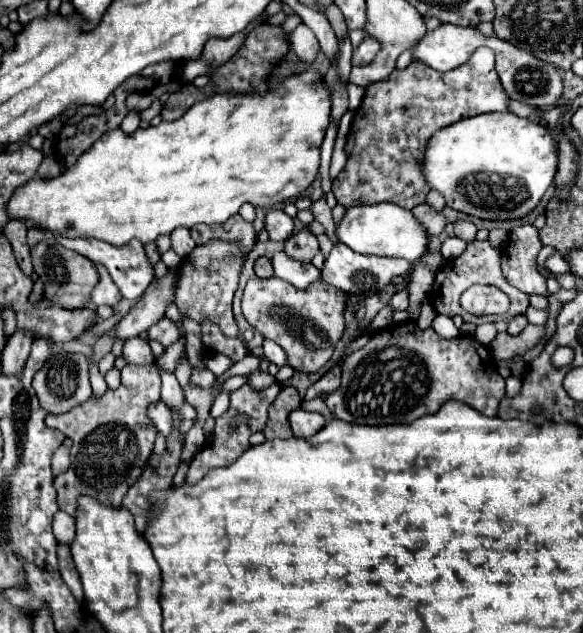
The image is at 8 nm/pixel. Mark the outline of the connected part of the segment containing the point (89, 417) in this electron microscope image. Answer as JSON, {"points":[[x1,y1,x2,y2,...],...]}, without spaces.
{"points":[[125,365,119,389,109,389,99,401,91,397,69,413,45,417,46,425,73,439,71,465,53,481,61,511,75,517,79,495,89,495,109,507,121,507,121,499,141,477,153,453,157,427,149,419,147,409,157,401,161,401,161,373,157,365]]}

